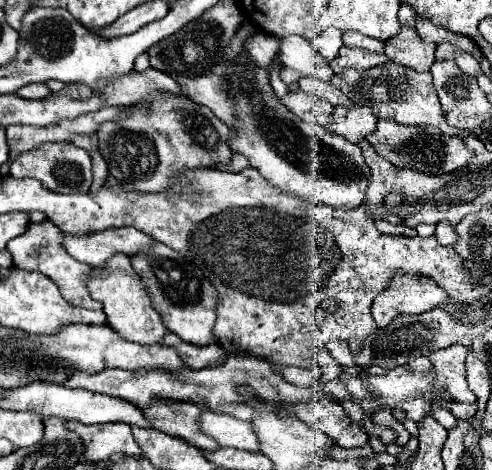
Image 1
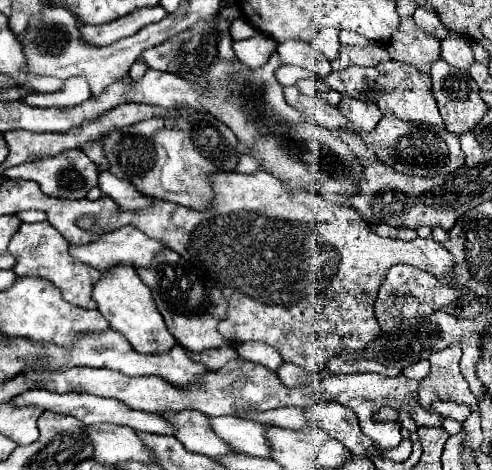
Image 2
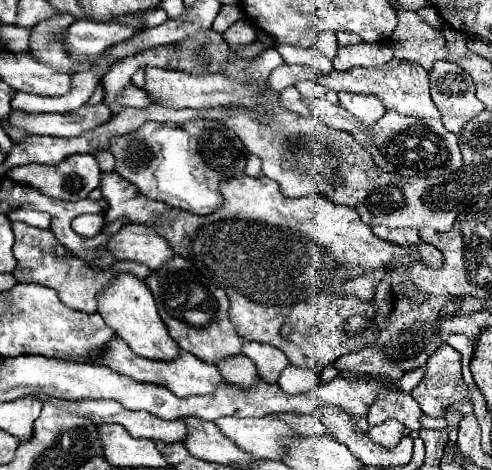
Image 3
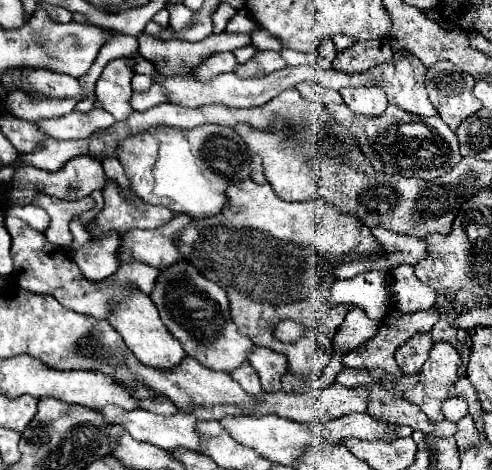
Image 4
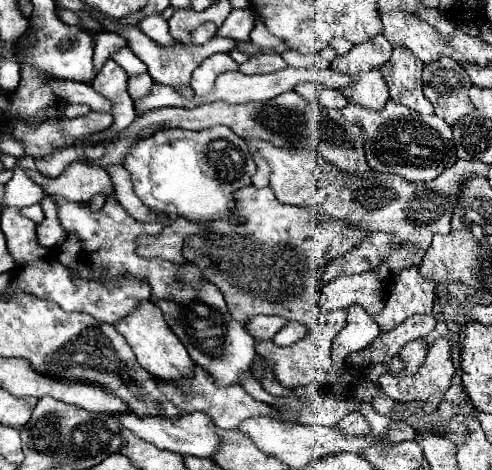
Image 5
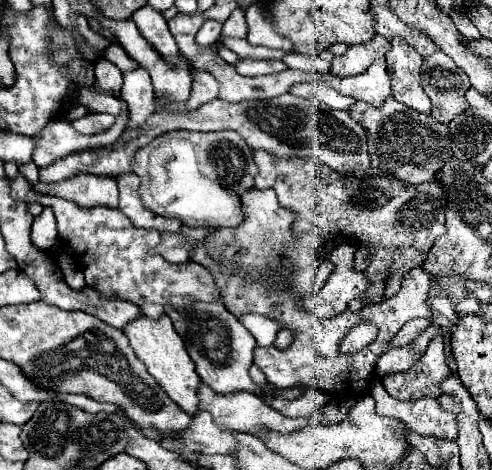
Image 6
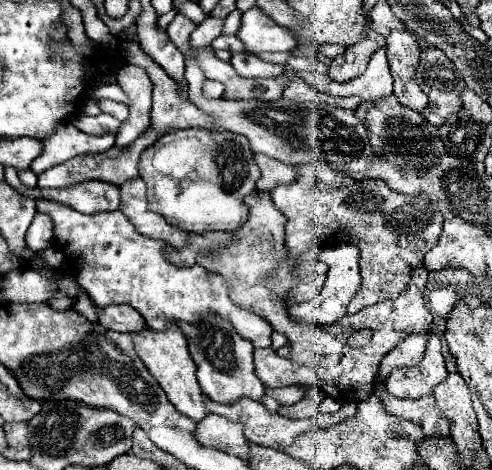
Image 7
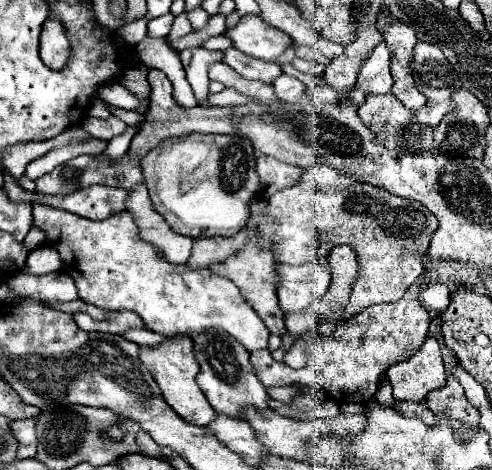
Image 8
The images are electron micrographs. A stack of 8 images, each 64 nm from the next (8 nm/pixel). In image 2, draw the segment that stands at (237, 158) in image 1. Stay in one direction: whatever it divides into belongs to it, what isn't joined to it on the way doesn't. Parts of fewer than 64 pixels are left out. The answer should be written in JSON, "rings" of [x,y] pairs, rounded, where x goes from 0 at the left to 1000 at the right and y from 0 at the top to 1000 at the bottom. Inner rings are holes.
{"rings":[[[492,328],[488,332],[488,349],[480,353],[480,366],[492,366],[492,370],[512,370],[512,366],[524,366],[528,362],[528,349],[516,332],[508,328]]]}

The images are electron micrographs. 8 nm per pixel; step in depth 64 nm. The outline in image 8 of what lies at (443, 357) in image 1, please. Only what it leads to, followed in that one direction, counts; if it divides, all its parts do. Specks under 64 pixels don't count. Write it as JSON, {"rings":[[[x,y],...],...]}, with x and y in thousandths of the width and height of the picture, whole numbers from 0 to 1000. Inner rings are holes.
{"rings":[[[870,715],[858,740],[833,766],[801,774],[785,791],[785,804],[797,817],[805,851],[858,855],[870,834],[898,826],[911,800],[886,719]]]}

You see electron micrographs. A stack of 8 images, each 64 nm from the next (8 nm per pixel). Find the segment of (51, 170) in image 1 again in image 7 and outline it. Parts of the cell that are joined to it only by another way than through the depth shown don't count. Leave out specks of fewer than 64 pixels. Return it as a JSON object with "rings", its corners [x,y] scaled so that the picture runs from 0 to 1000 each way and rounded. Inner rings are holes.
{"rings":[[[28,357],[12,362],[12,387],[41,413],[57,417],[65,426],[106,426],[118,434],[134,434],[167,455],[203,455],[203,451],[228,451],[244,438],[244,400],[220,387],[167,387],[150,391],[130,404],[81,404],[81,400],[53,400],[41,391],[37,370]]]}

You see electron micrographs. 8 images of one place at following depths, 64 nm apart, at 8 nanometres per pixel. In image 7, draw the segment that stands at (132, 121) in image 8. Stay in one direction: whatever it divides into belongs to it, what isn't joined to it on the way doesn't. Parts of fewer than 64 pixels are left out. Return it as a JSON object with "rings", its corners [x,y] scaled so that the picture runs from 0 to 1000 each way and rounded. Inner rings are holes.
{"rings":[[[195,213],[195,217],[199,217],[199,226],[203,226],[207,238],[240,251],[244,260],[260,255],[260,247],[264,247],[264,234],[260,234],[256,221],[244,221],[244,217],[232,217],[232,213]]]}

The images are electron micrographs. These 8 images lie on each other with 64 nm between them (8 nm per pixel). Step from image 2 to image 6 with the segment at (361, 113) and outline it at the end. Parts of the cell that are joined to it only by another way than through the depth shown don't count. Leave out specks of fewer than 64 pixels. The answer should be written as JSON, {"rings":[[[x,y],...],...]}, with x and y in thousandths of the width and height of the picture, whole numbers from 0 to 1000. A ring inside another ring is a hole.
{"rings":[[[760,128],[740,157],[715,166],[683,166],[675,157],[650,157],[650,174],[687,191],[699,204],[740,213],[756,226],[772,226],[793,204],[793,162],[785,153],[785,128]]]}

